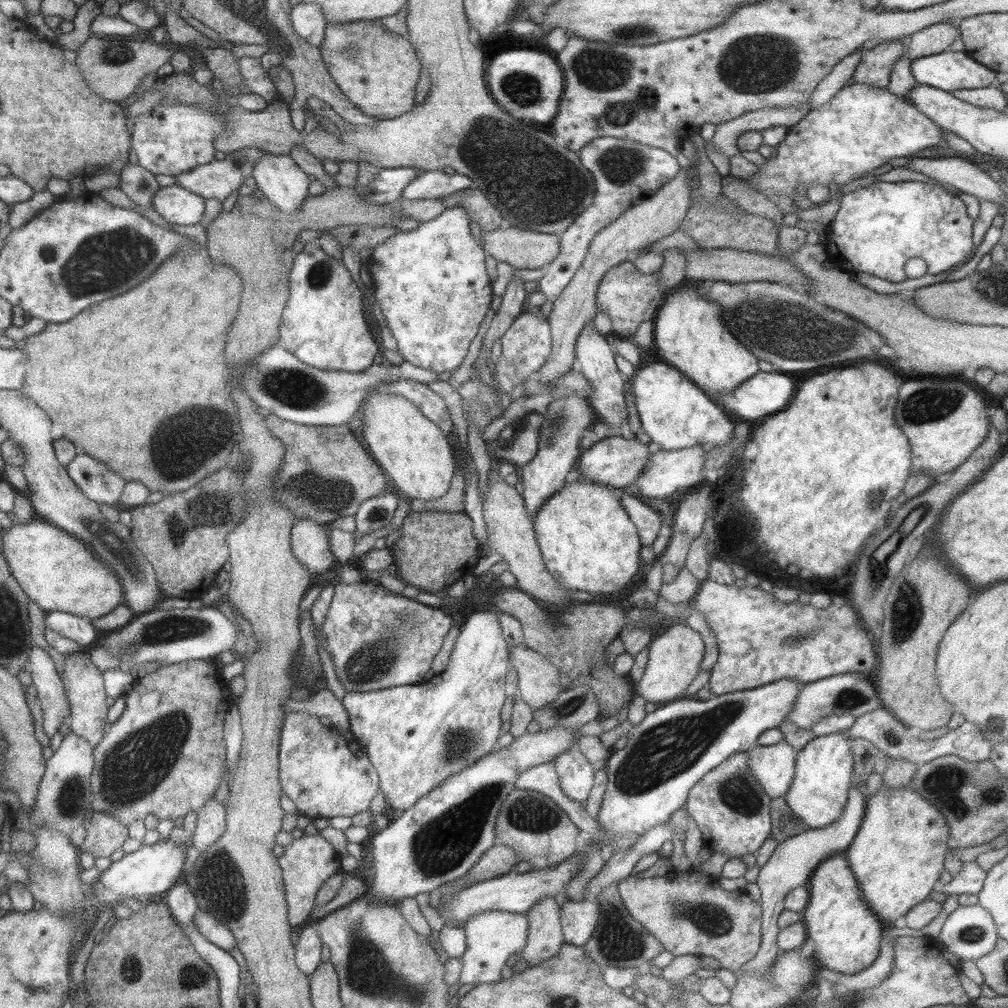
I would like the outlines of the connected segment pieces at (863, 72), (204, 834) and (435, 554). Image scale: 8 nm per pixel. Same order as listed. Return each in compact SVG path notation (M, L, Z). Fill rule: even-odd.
M907 40L886 41L874 46L872 50L865 50L864 57L854 71L854 82L888 88L892 75L892 67L897 59L906 54Z
M211 798L198 812L192 846L198 852L208 850L227 829L227 809L224 801Z
M409 512L401 527L402 535L392 545L399 577L429 593L448 589L472 572L481 558L481 546L473 535L473 521L464 513Z

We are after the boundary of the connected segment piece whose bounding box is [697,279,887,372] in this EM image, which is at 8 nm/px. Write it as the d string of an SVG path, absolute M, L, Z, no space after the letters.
M724 279L699 283L702 296L720 304L726 326L759 359L782 370L812 370L818 364L836 364L873 356L887 344L885 338L849 314L816 302L808 293L777 282L752 281L732 284Z

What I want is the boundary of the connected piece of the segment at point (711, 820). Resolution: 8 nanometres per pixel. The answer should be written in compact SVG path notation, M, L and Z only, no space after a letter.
M749 751L728 757L690 789L685 808L703 834L706 854L723 852L731 857L756 854L764 841L771 837L773 798L765 793L760 782L754 778L749 758Z

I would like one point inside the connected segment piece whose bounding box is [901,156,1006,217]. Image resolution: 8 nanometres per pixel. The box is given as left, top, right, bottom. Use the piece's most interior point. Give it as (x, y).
(956, 171)

